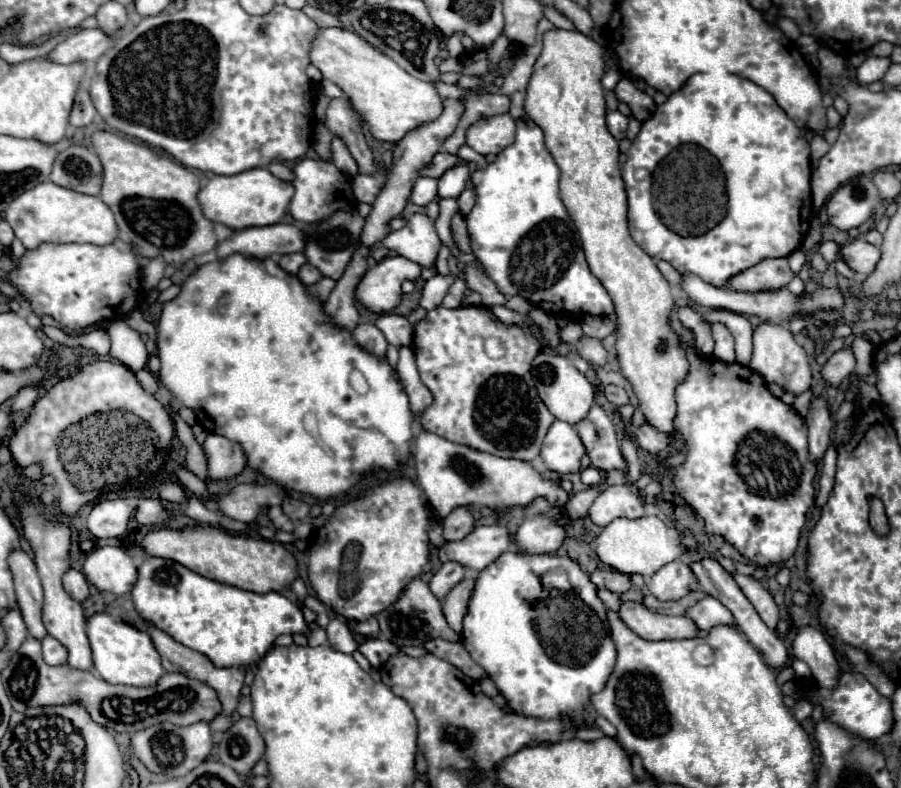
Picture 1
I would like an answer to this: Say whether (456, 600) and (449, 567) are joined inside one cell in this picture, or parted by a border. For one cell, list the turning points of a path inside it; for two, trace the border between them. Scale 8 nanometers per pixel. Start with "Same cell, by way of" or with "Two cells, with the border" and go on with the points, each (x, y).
Two cells, with the border (442, 602), (444, 601), (444, 598), (448, 595), (448, 592), (450, 592), (450, 590), (454, 588), (456, 584), (459, 584), (467, 575)

